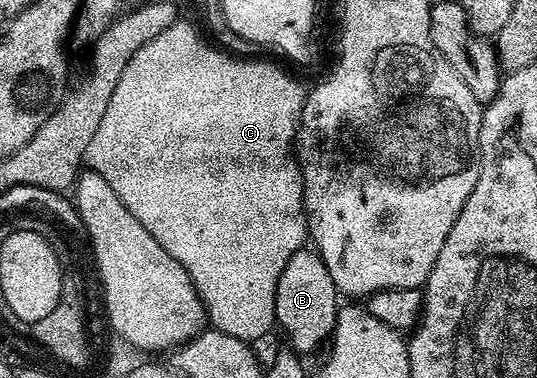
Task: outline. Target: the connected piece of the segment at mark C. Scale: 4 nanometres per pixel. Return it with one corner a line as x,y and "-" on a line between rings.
176,21
169,29
165,29
165,33
153,37
153,41
145,44
129,61
129,65
125,65
125,73
121,73
121,81
117,81
117,89
113,89
113,97
109,97
109,109
105,109
101,125
97,125
97,133
93,133
93,137
87,140
86,166
109,183
125,209
129,209
129,213
133,213
133,217
137,217
137,221
141,221
141,225
149,229
153,238
186,269
203,300
210,326
221,333
229,333
229,337
256,341
255,339
269,334
271,327
273,331
276,326
277,281
281,281
281,272
285,270
285,265
289,265
289,257
304,250
309,239
307,214
303,208
303,168
293,150
299,118
303,112
305,87
293,76
286,75
281,68
274,67
274,62
260,61
255,57
236,57
218,46
215,47
210,47
183,21

